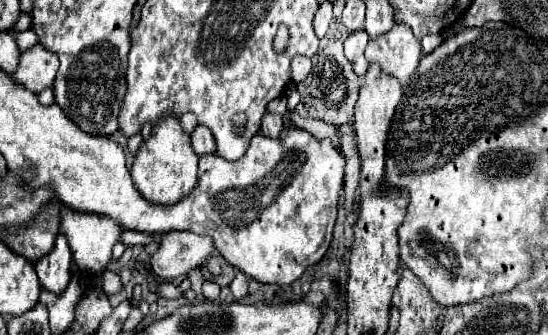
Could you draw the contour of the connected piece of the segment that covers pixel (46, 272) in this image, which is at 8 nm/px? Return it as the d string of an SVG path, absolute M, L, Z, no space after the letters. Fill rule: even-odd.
M58 235L54 249L36 263L36 273L38 273L40 285L44 289L60 295L72 279L72 275L70 275L72 265L74 265L74 259L72 259L68 239L66 239L66 235Z

